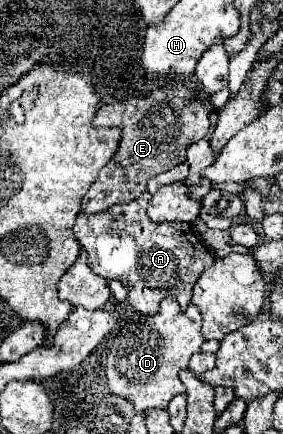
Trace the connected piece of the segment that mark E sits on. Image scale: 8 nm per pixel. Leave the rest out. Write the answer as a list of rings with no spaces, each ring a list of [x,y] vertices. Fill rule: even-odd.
[[[158,77],[156,99],[130,99],[126,103],[110,103],[101,107],[92,125],[96,129],[115,128],[122,131],[116,155],[102,167],[98,179],[92,183],[82,199],[82,213],[100,213],[112,205],[134,201],[146,191],[146,181],[186,161],[186,147],[204,139],[210,131],[208,97],[196,89],[192,77]]]

